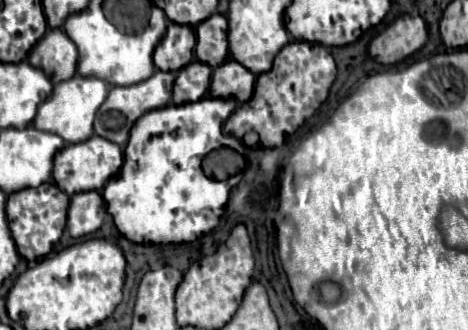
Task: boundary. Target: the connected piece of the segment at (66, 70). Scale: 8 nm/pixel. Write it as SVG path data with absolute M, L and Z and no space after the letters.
M62 28L46 30L44 38L30 50L28 62L40 66L52 84L64 82L76 74L78 50Z

